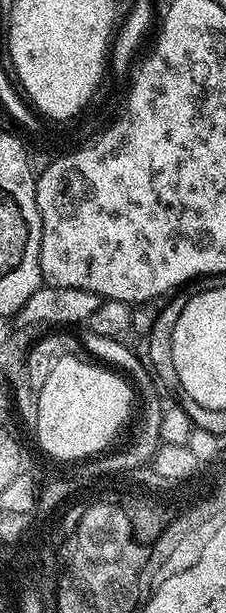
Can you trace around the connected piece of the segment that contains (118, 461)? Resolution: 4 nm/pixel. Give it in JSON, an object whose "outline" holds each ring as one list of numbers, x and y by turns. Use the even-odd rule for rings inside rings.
{"outline":[[89,331,83,332,80,340,85,352,89,354,95,362,101,363,119,373,130,382,137,400,142,405,142,414,139,415,138,421,138,442,135,445,127,447,123,453,111,452,109,455,99,456,94,459,94,469,98,470,102,475,108,473,122,473,125,469,134,469,137,465,142,465,151,460,155,454,155,450,160,445,160,415,162,414,163,402,158,401,159,390,156,388,155,378,152,376,151,370,148,368,147,362,141,357,138,358,128,346,125,340,117,337,109,337,108,335,96,335]]}

